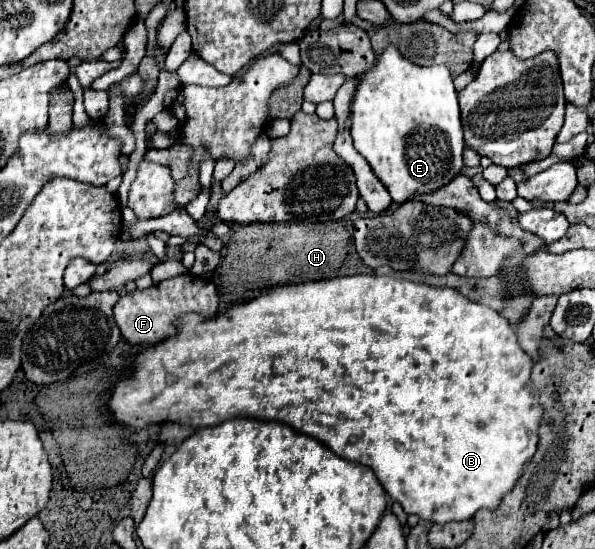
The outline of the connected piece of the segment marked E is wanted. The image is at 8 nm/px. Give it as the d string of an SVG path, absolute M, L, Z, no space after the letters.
M389 43L383 53L379 53L375 57L375 63L371 65L371 69L367 69L365 73L361 73L357 77L357 87L355 87L355 95L353 95L353 101L351 101L351 137L353 137L353 145L355 149L367 159L367 163L371 165L373 173L381 179L381 183L387 187L391 199L395 203L403 203L407 201L407 197L411 197L413 193L423 193L423 191L433 191L433 189L439 189L443 183L449 183L463 167L463 129L461 129L461 115L459 115L459 103L457 103L457 91L453 87L453 77L449 73L449 69L445 65L429 65L429 67L423 67L423 65L415 65L413 61L409 61L407 57L403 57L399 53L399 49Z

